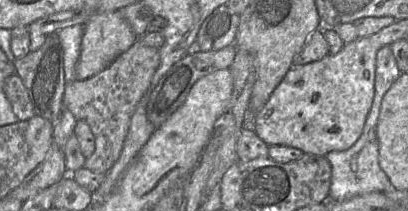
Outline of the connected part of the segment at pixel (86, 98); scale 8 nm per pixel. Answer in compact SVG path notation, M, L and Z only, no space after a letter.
M137 39L128 50L98 74L82 81L66 82L63 107L69 110L77 121L85 121L95 138L95 151L86 159L84 168L106 173L118 160L131 117L159 64L159 49L146 46Z

